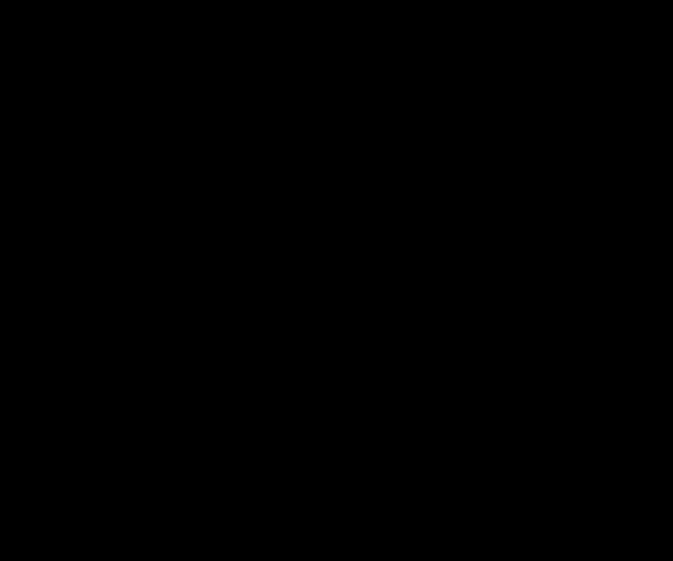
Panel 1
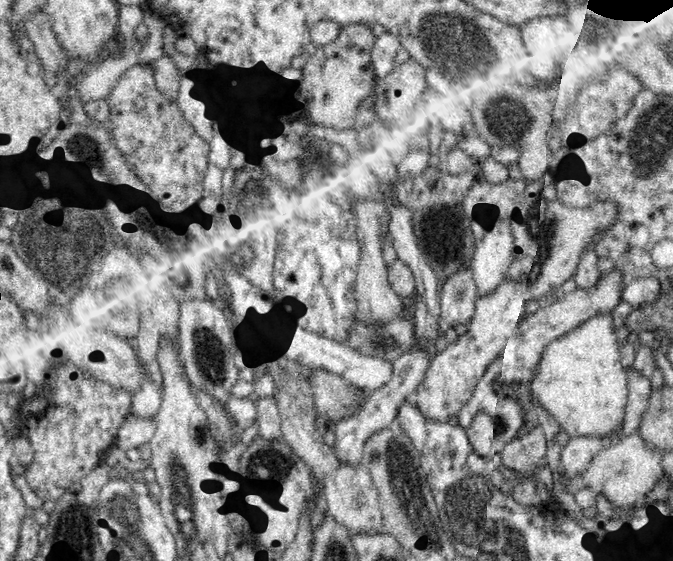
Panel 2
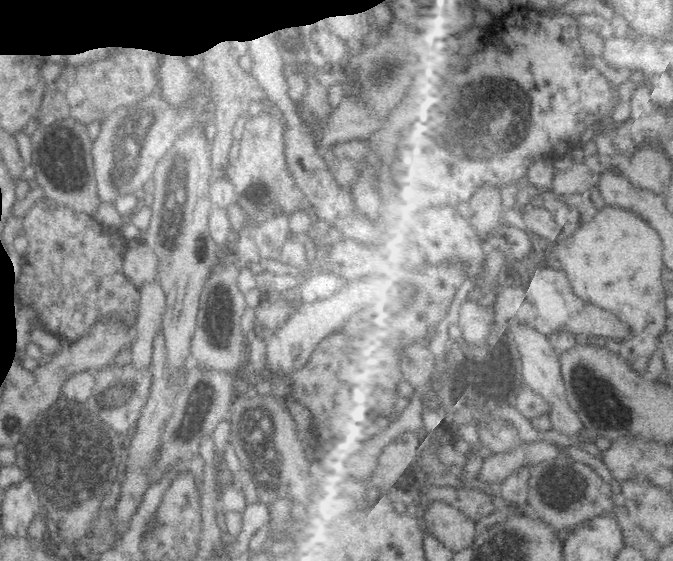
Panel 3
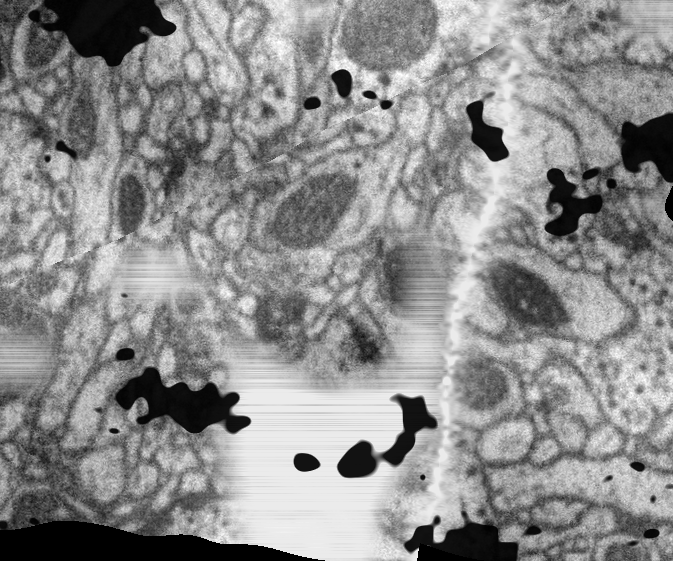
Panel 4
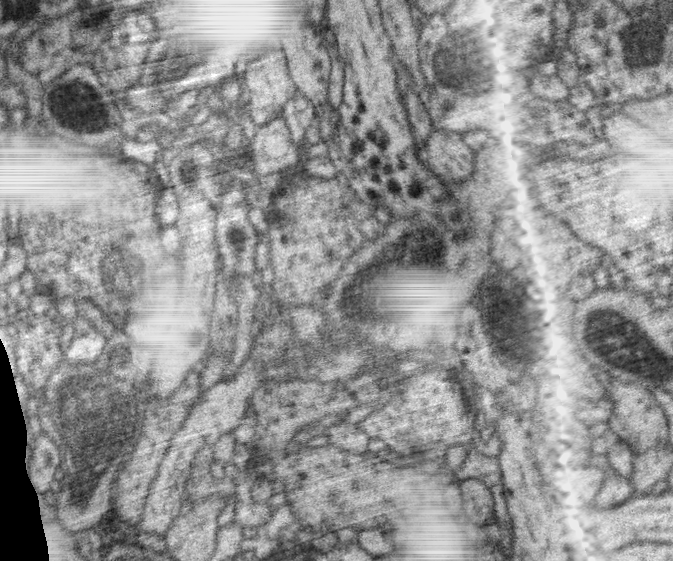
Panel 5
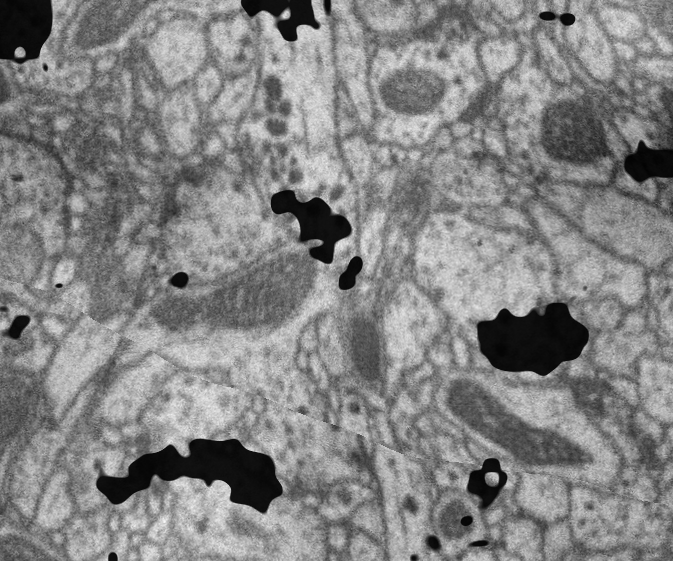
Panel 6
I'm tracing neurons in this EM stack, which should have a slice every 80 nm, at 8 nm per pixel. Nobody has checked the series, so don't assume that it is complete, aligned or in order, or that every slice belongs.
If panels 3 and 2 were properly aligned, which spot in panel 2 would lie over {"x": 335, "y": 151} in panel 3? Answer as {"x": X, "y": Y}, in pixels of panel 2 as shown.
{"x": 346, "y": 511}

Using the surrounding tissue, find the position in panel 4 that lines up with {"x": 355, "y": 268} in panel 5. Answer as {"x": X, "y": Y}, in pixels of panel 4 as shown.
{"x": 266, "y": 212}

